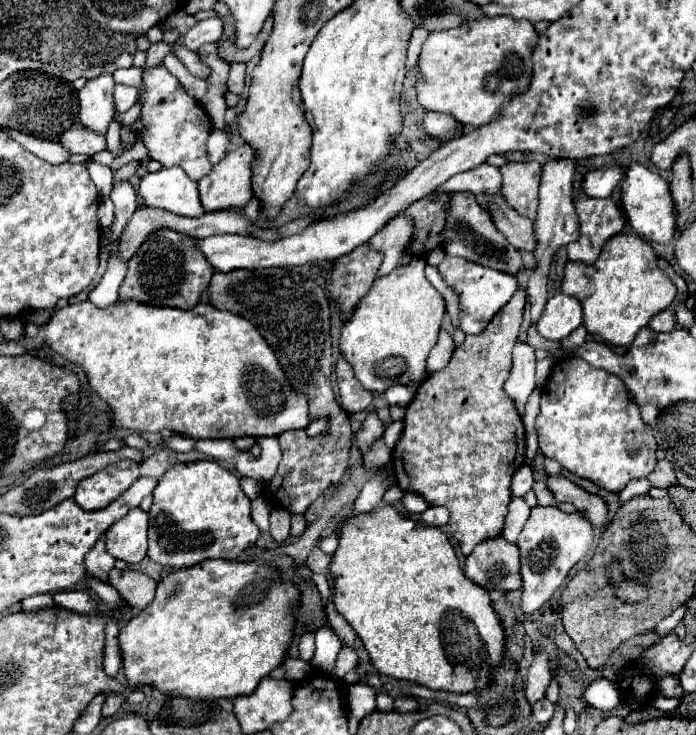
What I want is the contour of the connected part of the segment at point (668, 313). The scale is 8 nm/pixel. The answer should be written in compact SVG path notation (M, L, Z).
M668 308L668 310L662 310L660 314L656 314L656 318L652 318L650 322L650 328L654 332L670 332L676 328L676 316L674 316L674 310Z

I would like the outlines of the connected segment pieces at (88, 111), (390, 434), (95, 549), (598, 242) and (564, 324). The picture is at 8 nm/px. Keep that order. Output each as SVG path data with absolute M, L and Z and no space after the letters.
M102 74L94 80L88 80L86 86L78 90L78 100L80 100L78 118L94 132L104 134L114 118L112 90L114 90L112 74Z
M398 420L398 422L394 422L394 424L390 424L390 426L386 428L386 432L384 432L384 442L386 442L388 448L394 448L396 442L400 440L400 434L402 434L402 430L404 430L402 426L404 426L402 420Z
M102 534L100 540L92 546L92 550L86 554L84 562L86 562L88 574L92 574L100 580L106 580L108 572L114 568L114 562L116 562L116 558L106 552L106 534Z
M586 194L578 198L576 212L580 218L580 242L568 244L568 258L590 264L598 258L604 242L622 232L626 218L612 198L590 198Z
M556 294L548 300L542 318L538 320L538 332L546 340L564 340L582 324L582 306L576 298Z

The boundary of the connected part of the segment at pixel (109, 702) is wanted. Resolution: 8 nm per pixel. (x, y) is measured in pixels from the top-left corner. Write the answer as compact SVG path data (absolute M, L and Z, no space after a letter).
M108 694L108 696L106 696L106 702L104 702L104 708L102 708L102 716L104 716L104 718L114 716L114 714L120 710L122 702L124 702L124 698L122 698L122 696Z

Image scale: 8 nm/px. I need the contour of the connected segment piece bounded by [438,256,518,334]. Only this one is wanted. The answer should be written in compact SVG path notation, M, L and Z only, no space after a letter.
M446 256L440 262L438 270L440 270L444 282L460 294L460 310L462 310L460 330L464 330L466 334L480 334L488 326L488 322L494 318L494 314L504 304L508 304L510 298L514 296L514 292L518 290L518 282L510 274L474 264L466 258L460 258L460 256Z

